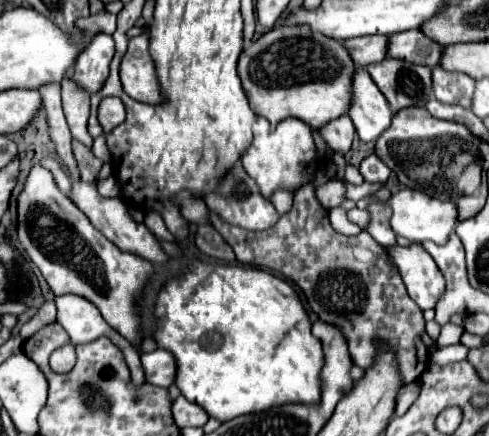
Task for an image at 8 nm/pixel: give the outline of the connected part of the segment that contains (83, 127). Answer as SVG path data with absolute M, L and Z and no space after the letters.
M68 76L62 82L62 107L72 138L82 142L84 146L92 148L92 136L88 134L88 118L90 115L90 98L82 96L74 84L70 84Z

